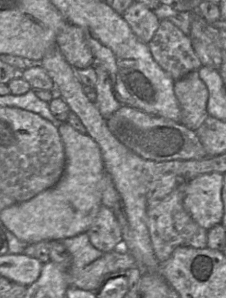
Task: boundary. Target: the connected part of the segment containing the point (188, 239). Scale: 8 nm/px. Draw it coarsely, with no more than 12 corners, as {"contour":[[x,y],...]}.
{"contour":[[180,184],[147,210],[159,262],[177,247],[207,247],[208,231],[184,208]]}

